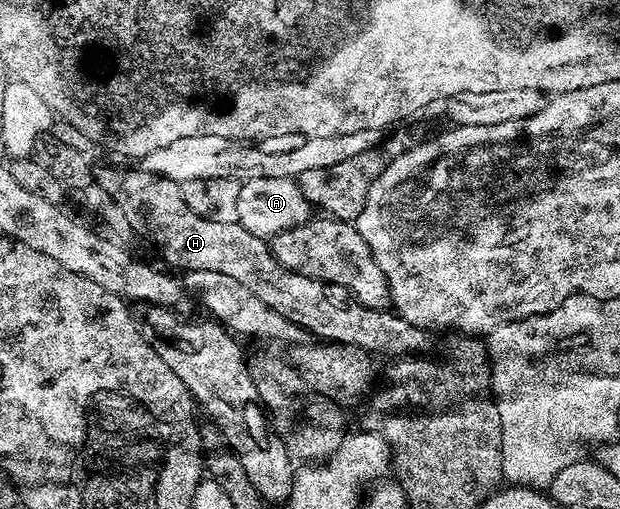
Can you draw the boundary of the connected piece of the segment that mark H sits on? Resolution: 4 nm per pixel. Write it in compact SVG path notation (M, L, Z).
M99 167L94 168L94 182L104 191L113 197L117 209L125 213L125 221L132 232L144 235L151 243L159 246L159 251L163 254L163 259L167 263L172 263L175 267L180 267L180 272L186 273L193 270L209 270L210 272L225 273L232 276L234 280L241 281L247 285L257 297L272 307L281 316L297 326L302 327L304 332L311 331L316 340L329 343L344 343L345 345L357 345L361 349L383 355L387 357L402 357L405 355L422 356L423 351L430 345L432 336L424 327L409 325L394 310L369 309L361 305L354 299L350 291L336 283L323 283L320 279L305 277L296 271L286 271L277 261L277 257L272 253L268 240L257 237L249 233L236 223L218 223L217 221L205 220L193 213L186 205L186 198L182 195L180 184L174 183L171 179L166 179L160 175L154 175L142 169L136 171L122 171L119 167Z

